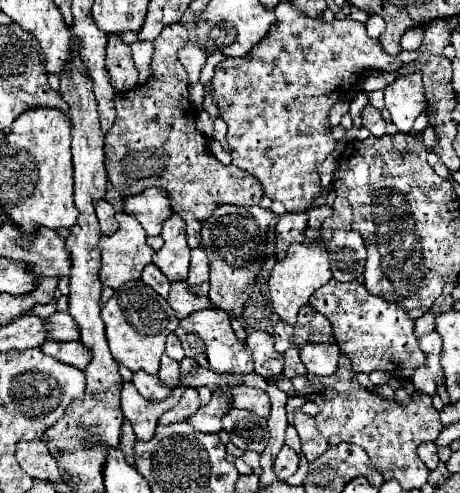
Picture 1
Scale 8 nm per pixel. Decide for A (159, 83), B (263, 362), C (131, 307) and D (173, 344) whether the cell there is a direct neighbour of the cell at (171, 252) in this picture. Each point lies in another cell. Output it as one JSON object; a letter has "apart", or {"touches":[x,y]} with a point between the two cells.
{"A":{"touches":[185,228]},"B":"apart","C":"apart","D":"apart"}

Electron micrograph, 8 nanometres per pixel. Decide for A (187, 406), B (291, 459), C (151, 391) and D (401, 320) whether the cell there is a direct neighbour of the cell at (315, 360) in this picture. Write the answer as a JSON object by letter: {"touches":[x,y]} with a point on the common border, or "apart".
{"A":"apart","B":"apart","C":"apart","D":{"touches":[339,347]}}

